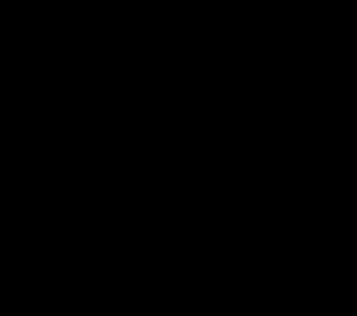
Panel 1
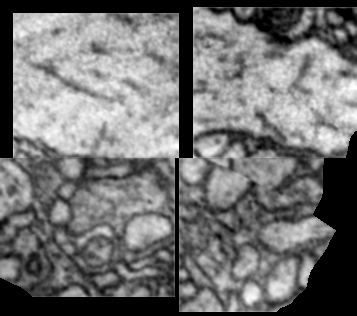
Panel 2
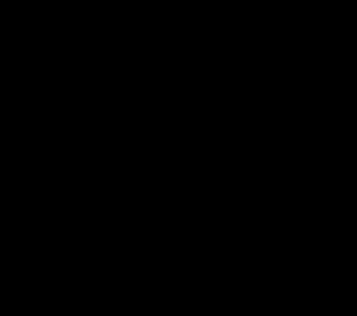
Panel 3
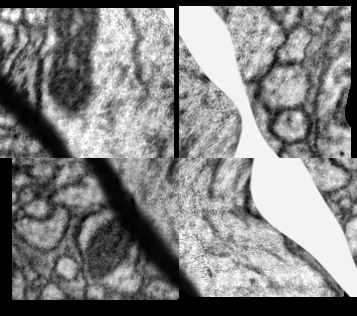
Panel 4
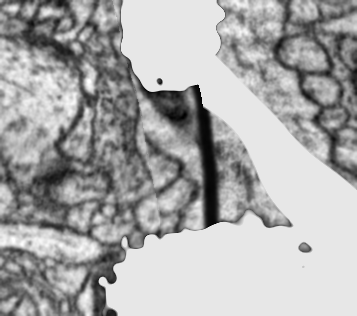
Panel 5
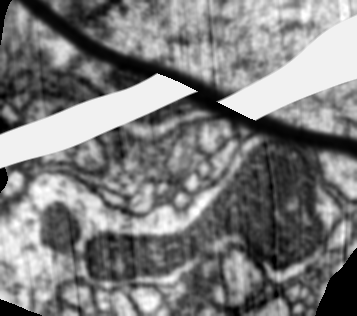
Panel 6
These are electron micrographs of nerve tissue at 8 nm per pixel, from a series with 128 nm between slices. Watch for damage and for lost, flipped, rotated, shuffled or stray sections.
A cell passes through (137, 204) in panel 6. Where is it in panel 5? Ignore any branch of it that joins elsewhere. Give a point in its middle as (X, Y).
(79, 143)

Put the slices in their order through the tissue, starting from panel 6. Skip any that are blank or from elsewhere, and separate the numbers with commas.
6, 5, 4, 2

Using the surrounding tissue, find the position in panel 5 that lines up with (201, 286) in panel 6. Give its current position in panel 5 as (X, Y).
(49, 240)

